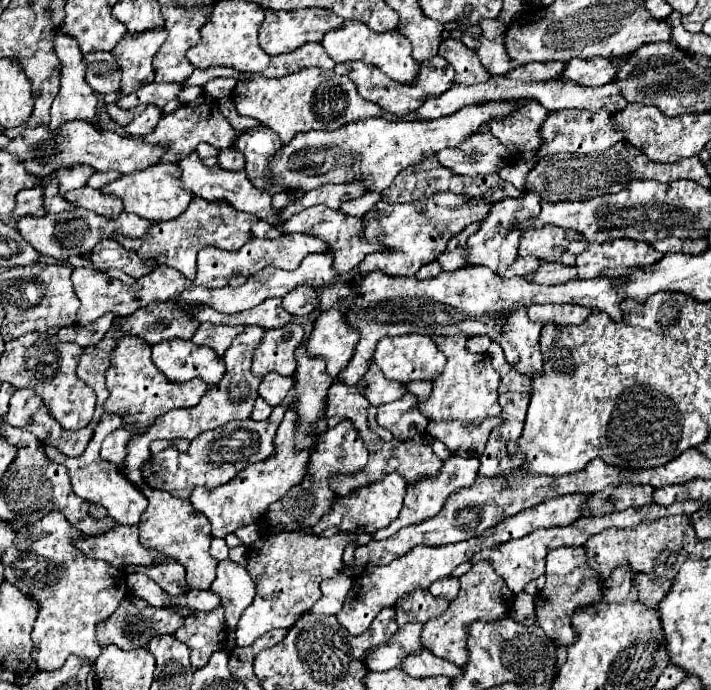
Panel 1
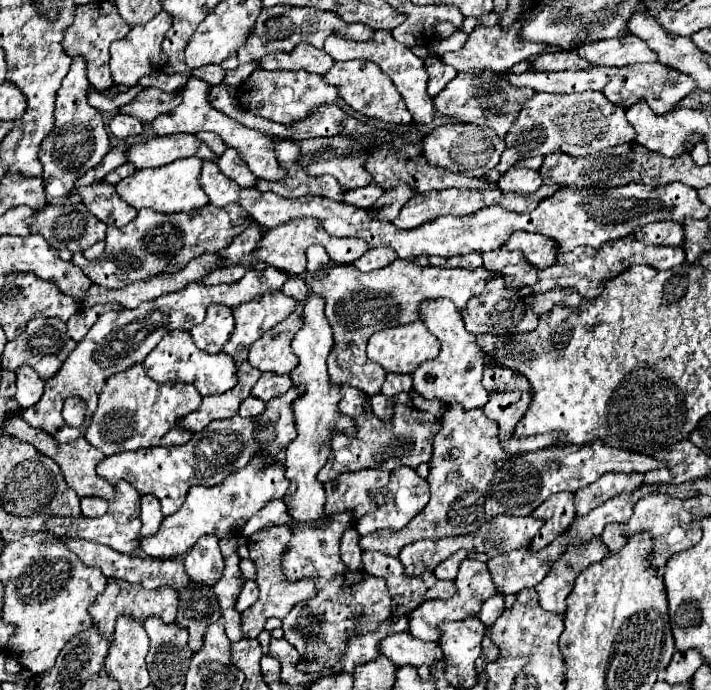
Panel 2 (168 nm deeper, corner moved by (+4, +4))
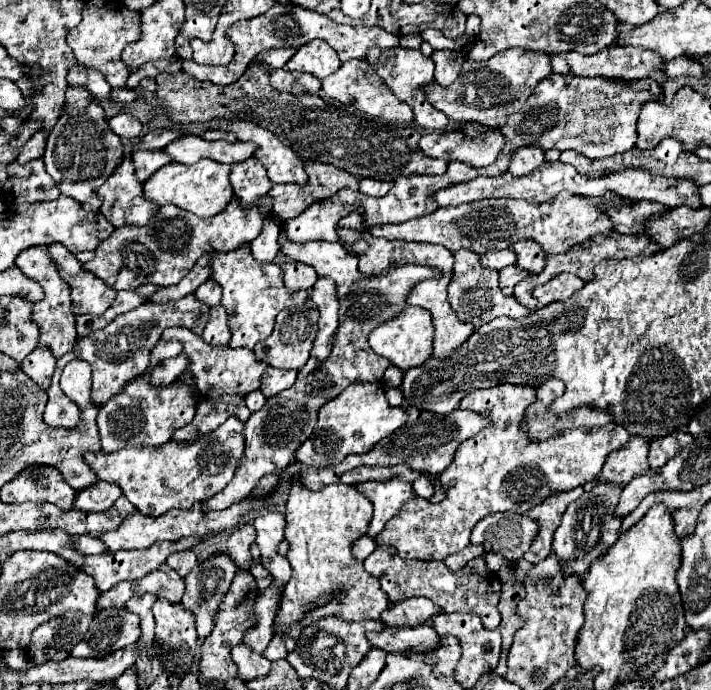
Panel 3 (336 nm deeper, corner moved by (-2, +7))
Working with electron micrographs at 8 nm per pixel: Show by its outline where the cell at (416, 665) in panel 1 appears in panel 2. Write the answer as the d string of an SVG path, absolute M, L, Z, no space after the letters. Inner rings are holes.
M393 634L393 636L389 636L389 638L385 638L381 644L379 644L379 648L381 648L381 652L383 652L383 656L387 656L395 666L415 666L415 668L419 668L419 666L423 666L423 664L427 664L429 668L433 668L437 662L441 662L441 658L443 658L443 652L441 652L441 646L437 644L437 642L423 642L423 640L417 640L417 638L413 638L411 634Z

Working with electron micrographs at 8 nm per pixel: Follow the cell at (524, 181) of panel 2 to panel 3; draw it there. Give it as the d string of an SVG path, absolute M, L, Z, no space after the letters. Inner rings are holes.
M519 147L511 155L509 173L515 175L515 177L521 177L521 175L527 175L529 171L537 169L541 163L545 163L545 153L541 149L537 149L537 147Z

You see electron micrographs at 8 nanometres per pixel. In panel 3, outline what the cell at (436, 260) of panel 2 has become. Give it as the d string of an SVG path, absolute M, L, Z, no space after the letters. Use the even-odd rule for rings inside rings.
M461 249L461 251L455 251L453 257L455 257L455 273L453 273L453 279L447 287L447 293L449 293L447 299L461 321L473 323L475 327L481 327L501 315L507 315L511 319L521 319L521 317L533 313L533 311L525 309L523 305L519 305L513 297L505 297L501 293L499 281L497 281L497 271L481 267L479 257L473 251Z

